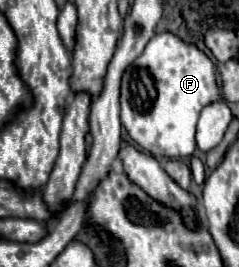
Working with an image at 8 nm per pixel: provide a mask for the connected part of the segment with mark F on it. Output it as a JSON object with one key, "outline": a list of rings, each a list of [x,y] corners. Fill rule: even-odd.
{"outline":[[[172,32],[156,34],[148,44],[146,50],[126,68],[122,76],[122,96],[120,96],[120,118],[128,132],[128,136],[140,144],[144,150],[148,150],[156,158],[190,158],[196,152],[196,122],[202,108],[206,108],[212,102],[220,100],[220,88],[218,88],[218,76],[216,66],[210,60],[206,52],[196,48],[194,44],[188,44],[174,36]]]}

